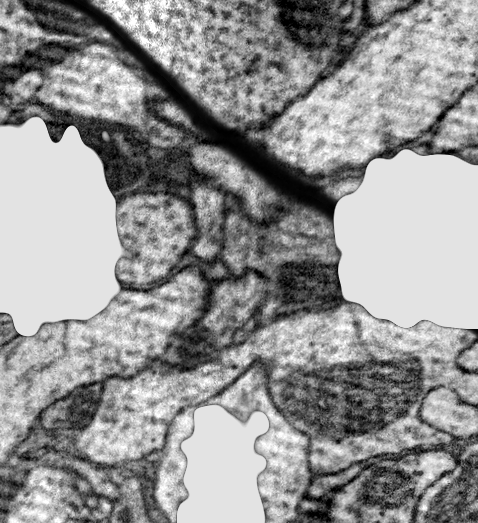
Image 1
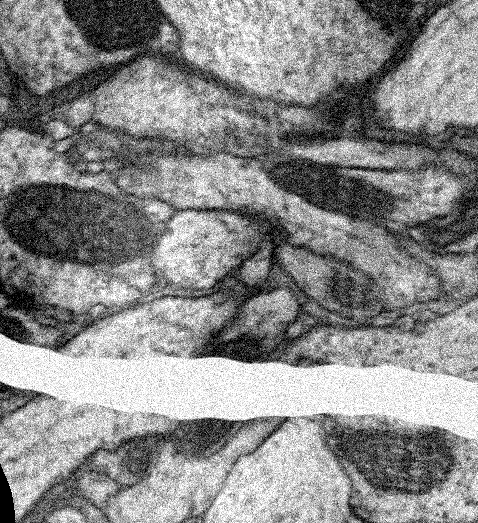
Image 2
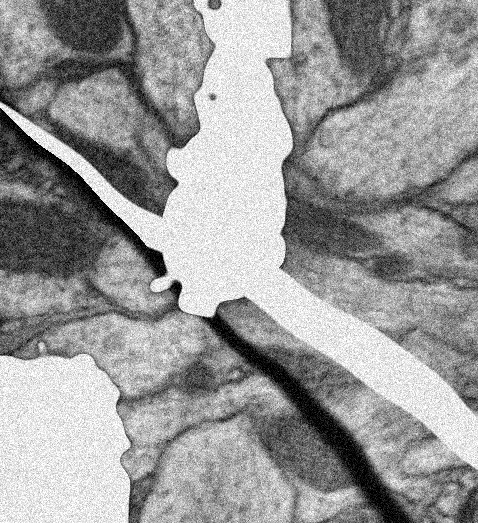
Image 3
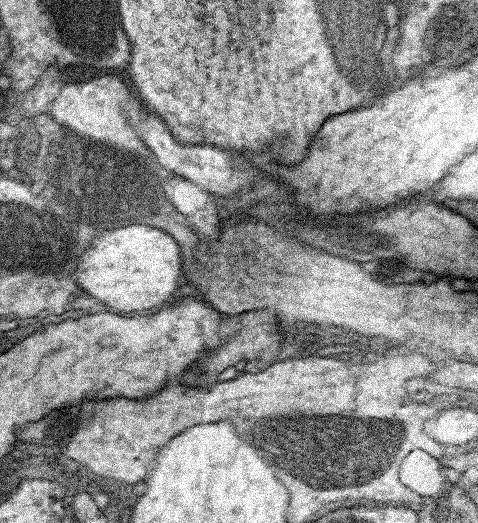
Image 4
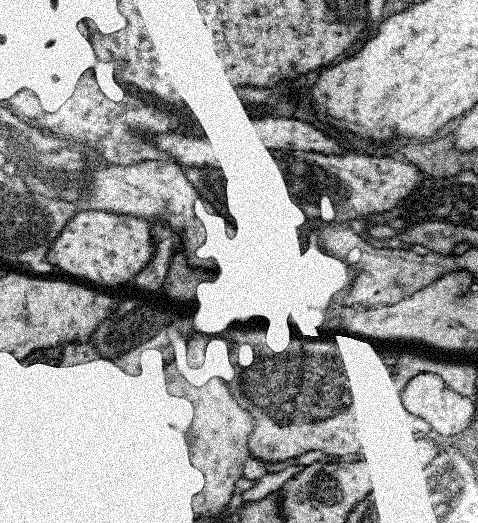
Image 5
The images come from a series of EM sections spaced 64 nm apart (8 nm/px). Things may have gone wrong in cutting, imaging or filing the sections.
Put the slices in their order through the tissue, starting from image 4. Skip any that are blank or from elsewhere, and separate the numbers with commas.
4, 3, 1, 5, 2

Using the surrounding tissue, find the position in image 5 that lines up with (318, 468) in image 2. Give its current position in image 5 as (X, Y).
(216, 410)

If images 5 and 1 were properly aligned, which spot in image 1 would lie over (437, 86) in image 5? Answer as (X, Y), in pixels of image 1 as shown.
(422, 83)

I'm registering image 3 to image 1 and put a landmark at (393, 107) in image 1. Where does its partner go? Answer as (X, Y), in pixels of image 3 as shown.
(417, 148)

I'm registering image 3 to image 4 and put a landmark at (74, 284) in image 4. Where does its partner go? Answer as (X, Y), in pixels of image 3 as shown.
(82, 281)

